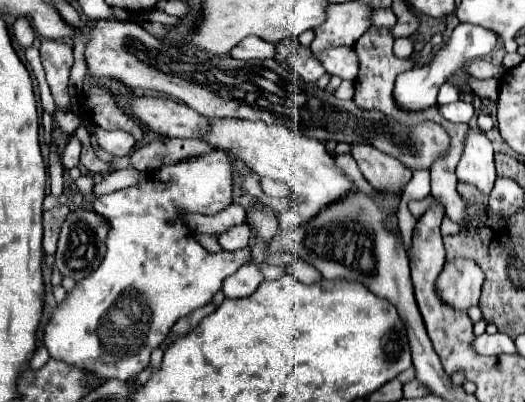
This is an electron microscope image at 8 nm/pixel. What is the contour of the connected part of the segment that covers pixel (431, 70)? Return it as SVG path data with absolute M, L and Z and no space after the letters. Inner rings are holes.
M459 23L453 29L449 41L431 57L429 63L417 65L411 71L405 71L405 73L397 75L397 83L395 83L395 101L397 101L397 105L407 109L407 111L423 111L423 109L435 105L439 87L451 75L461 71L469 61L489 55L495 49L495 43L497 43L497 37L495 37L493 31L487 31L485 27L471 25L471 23Z

